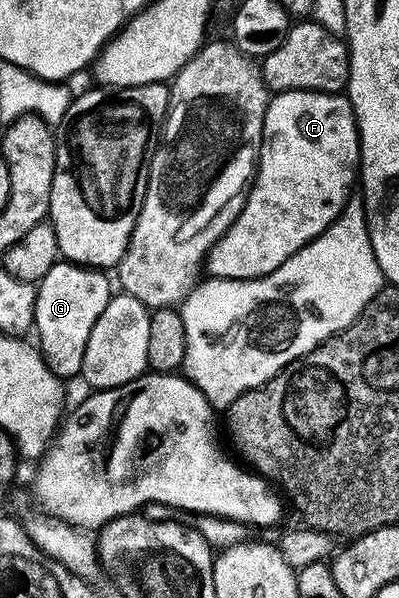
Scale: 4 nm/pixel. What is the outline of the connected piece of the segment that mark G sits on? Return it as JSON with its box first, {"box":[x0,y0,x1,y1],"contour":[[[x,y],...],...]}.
{"box":[33,259,113,379],"contour":[[[60,259],[37,282],[33,333],[39,336],[37,348],[43,354],[44,363],[60,379],[78,378],[82,374],[85,347],[93,332],[93,323],[97,323],[113,296],[107,276],[106,272]]]}

